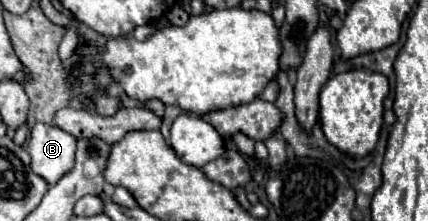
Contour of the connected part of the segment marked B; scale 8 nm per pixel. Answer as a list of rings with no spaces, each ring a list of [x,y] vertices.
[[[36,123],[30,141],[26,143],[26,151],[32,157],[32,171],[52,185],[72,169],[76,139],[60,127]]]

